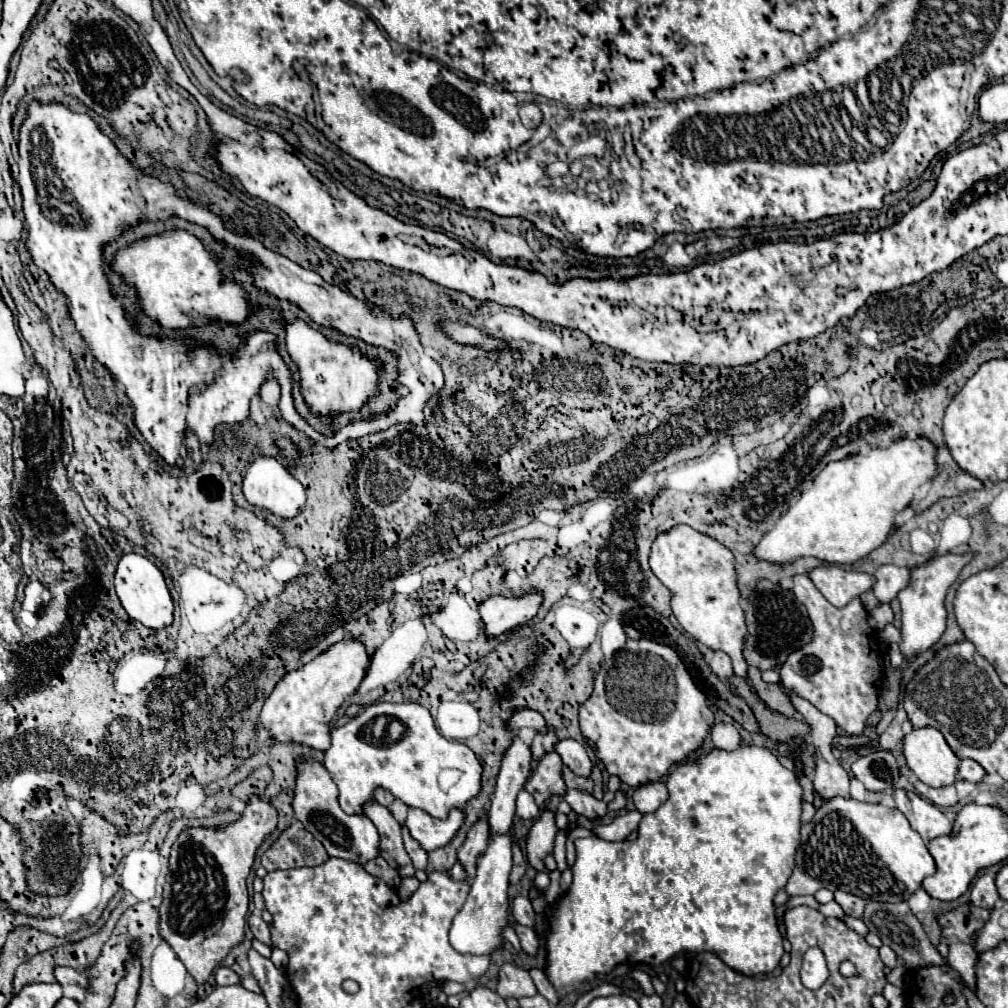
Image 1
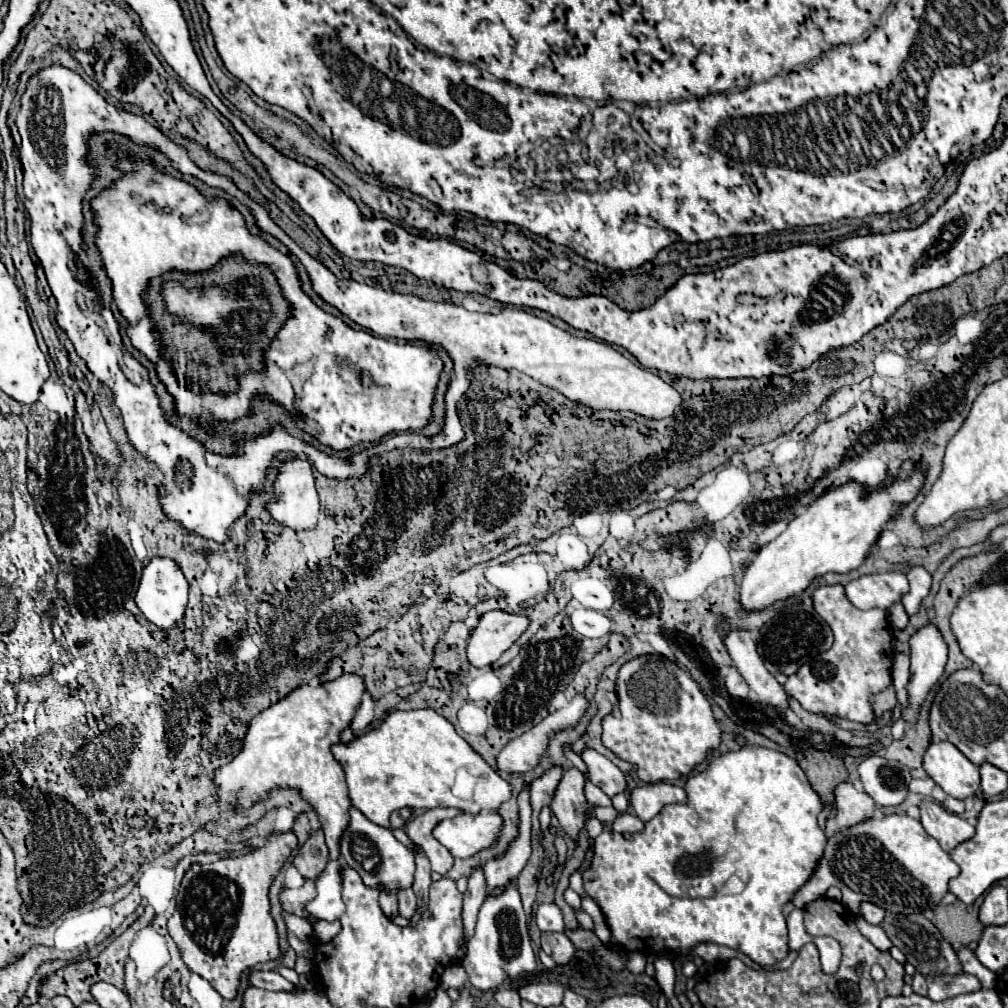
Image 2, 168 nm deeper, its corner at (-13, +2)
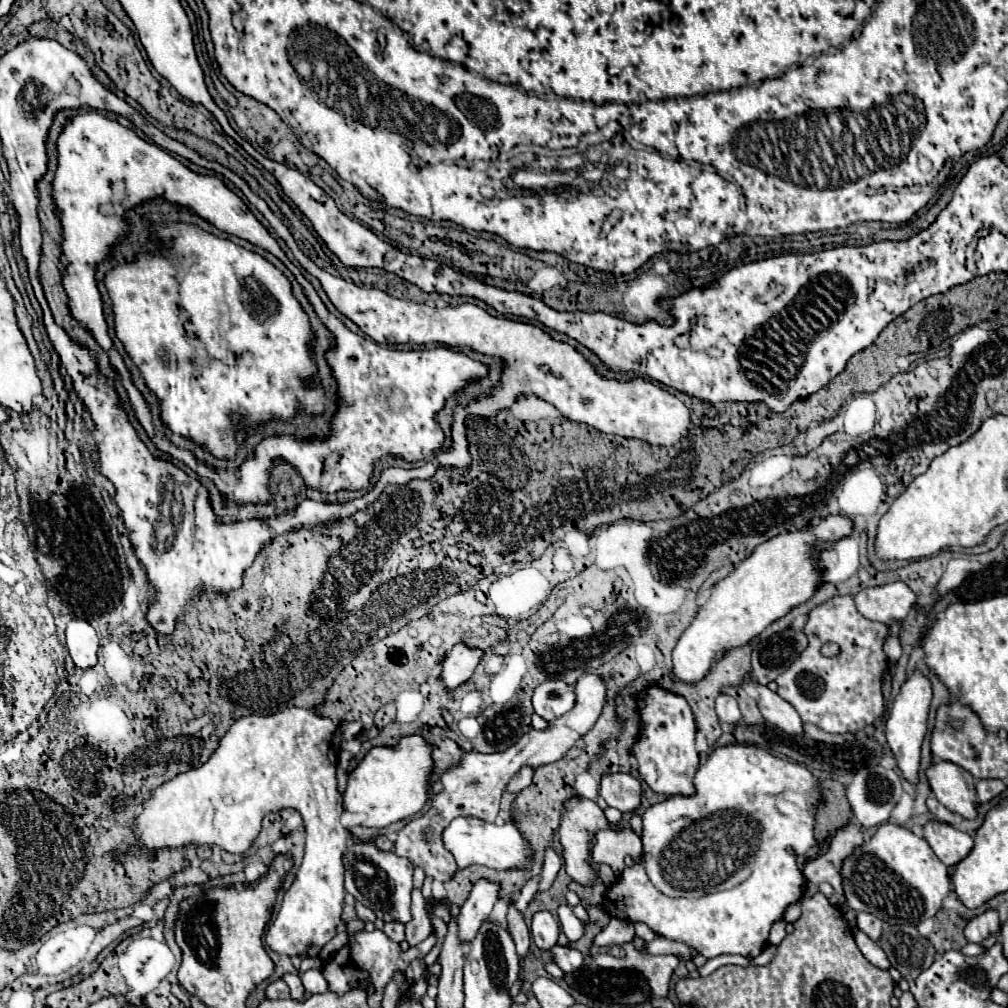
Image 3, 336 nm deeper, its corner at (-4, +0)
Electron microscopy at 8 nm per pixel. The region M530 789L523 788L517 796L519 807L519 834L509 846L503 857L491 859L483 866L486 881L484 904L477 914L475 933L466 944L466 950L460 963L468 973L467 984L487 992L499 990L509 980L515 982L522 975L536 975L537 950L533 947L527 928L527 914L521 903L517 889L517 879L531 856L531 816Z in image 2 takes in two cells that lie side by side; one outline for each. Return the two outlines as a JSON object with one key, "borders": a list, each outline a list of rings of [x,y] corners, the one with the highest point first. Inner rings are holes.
{"borders":[[[[523,788],[517,796],[519,807],[519,834],[503,857],[491,859],[483,866],[487,894],[502,894],[509,882],[517,882],[520,872],[531,856],[530,789]]],[[[509,882],[502,894],[487,894],[477,914],[475,933],[466,944],[460,963],[468,973],[467,984],[487,992],[499,990],[509,980],[522,975],[536,975],[537,950],[533,947],[527,928],[527,914],[521,903],[517,882]]]]}

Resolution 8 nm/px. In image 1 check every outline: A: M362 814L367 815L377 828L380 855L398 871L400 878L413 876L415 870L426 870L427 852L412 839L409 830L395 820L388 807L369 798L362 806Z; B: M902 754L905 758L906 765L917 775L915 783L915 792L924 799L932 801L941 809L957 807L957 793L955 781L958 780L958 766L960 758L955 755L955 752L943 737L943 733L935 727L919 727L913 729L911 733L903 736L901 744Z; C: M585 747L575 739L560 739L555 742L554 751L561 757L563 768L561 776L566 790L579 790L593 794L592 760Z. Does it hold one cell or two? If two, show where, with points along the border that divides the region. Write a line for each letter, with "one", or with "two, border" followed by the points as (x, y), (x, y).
A: two, border (403, 827), (400, 832), (403, 848), (416, 869)
B: two, border (919, 781), (921, 780), (933, 787), (952, 784)
C: two, border (564, 766), (568, 766), (577, 774), (590, 776)

